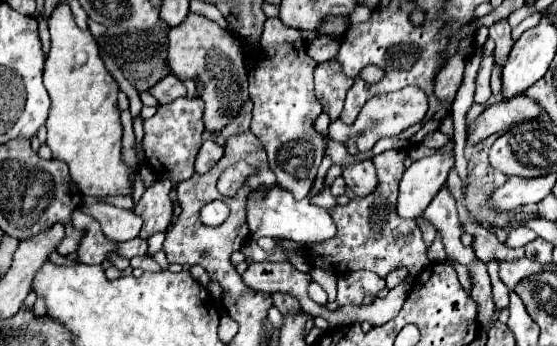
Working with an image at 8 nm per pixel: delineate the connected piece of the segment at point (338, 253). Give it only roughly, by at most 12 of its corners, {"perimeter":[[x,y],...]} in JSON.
{"perimeter":[[407,151],[371,157],[377,187],[329,209],[335,237],[299,245],[313,267],[417,275],[427,245],[397,213]]}

